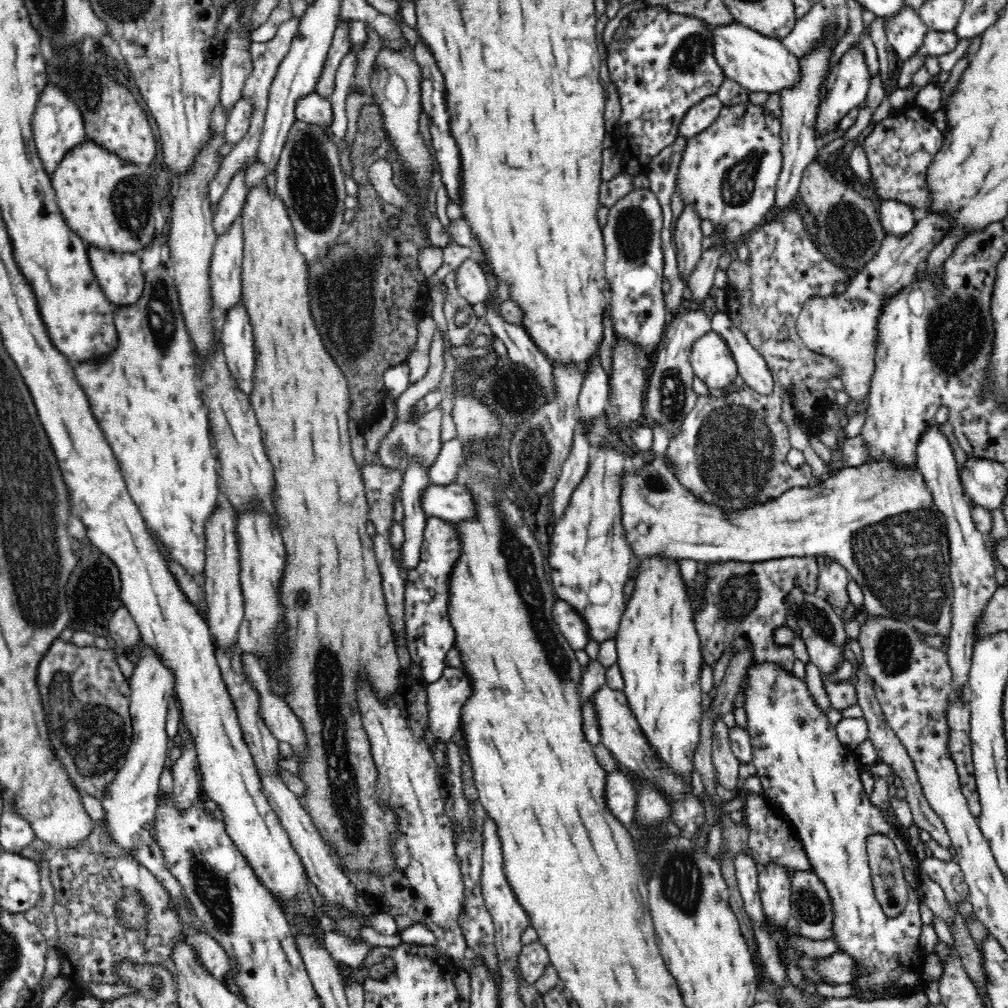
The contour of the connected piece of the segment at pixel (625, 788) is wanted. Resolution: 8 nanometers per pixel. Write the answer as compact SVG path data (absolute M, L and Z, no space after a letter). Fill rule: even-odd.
M618 771L607 774L605 784L605 804L608 811L623 825L630 828L632 814L637 800L636 787L630 777Z

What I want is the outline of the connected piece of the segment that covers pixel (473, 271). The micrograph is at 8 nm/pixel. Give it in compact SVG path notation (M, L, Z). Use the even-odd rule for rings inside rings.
M470 258L464 260L454 272L458 293L471 305L484 302L489 298L491 290L488 277L486 277L486 272L482 269L482 265L476 260L471 260Z

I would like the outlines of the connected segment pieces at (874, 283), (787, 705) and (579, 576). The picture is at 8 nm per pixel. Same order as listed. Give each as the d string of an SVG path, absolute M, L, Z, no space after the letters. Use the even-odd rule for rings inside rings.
M936 213L921 215L915 227L900 238L885 237L879 254L868 262L858 273L850 276L846 291L843 294L832 294L828 297L810 297L797 317L797 329L804 344L815 353L828 357L836 363L836 376L842 381L844 391L849 397L847 404L862 404L870 394L874 378L879 341L880 316L884 314L887 302L915 281L917 267L928 259L934 246L940 244L944 230L948 228L948 219Z
M772 663L755 664L755 667L749 670L748 676L745 711L750 729L753 761L764 788L763 794L798 834L813 874L824 883L830 895L830 902L833 904L832 939L838 945L838 951L850 955L858 975L858 978L854 976L852 982L848 982L854 989L854 993L848 997L860 999L861 1002L881 1002L888 997L917 992L922 984L926 984L922 975L924 954L918 941L924 925L920 919L922 897L917 877L921 862L916 860L906 847L904 839L898 836L882 811L871 804L863 788L859 770L861 764L856 754L853 749L839 742L837 732L826 714L814 705L807 684L800 681L796 675L786 673ZM875 834L890 837L894 841L910 891L906 908L896 918L888 918L884 914L871 881L867 840Z
M598 449L596 460L589 466L587 475L574 490L575 493L563 518L558 519L558 524L554 526L547 558L548 579L557 598L572 606L574 611L584 619L588 629L588 642L596 642L599 646L606 640L615 640L622 615L627 607L624 586L630 579L630 560L633 554L624 537L624 528L620 520L618 474L628 465L620 453Z

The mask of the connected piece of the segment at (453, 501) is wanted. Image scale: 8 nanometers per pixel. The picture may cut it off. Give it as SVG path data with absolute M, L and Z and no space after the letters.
M430 482L420 494L420 507L426 518L438 517L452 524L472 518L476 514L472 493L466 485L458 483L434 484Z

